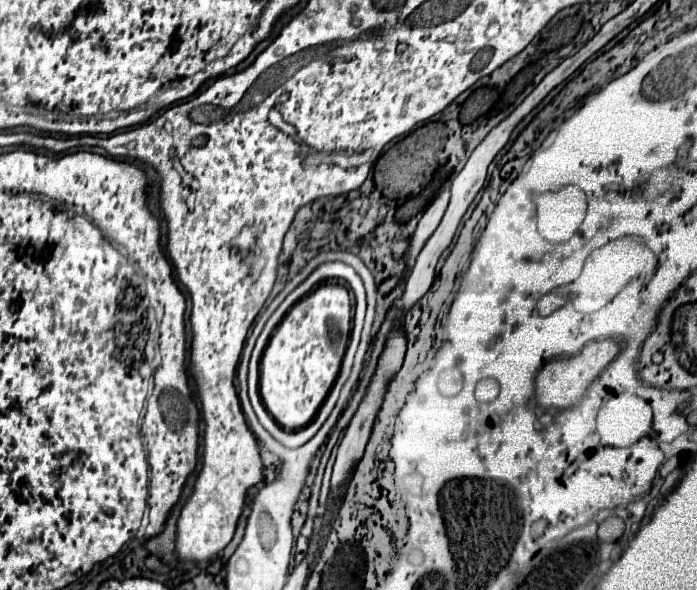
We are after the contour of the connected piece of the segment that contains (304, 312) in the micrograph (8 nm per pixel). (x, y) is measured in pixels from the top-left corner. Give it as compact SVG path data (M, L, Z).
M321 284L303 296L279 322L259 366L259 392L267 412L285 430L299 430L311 422L331 390L349 342L351 298L341 284Z

